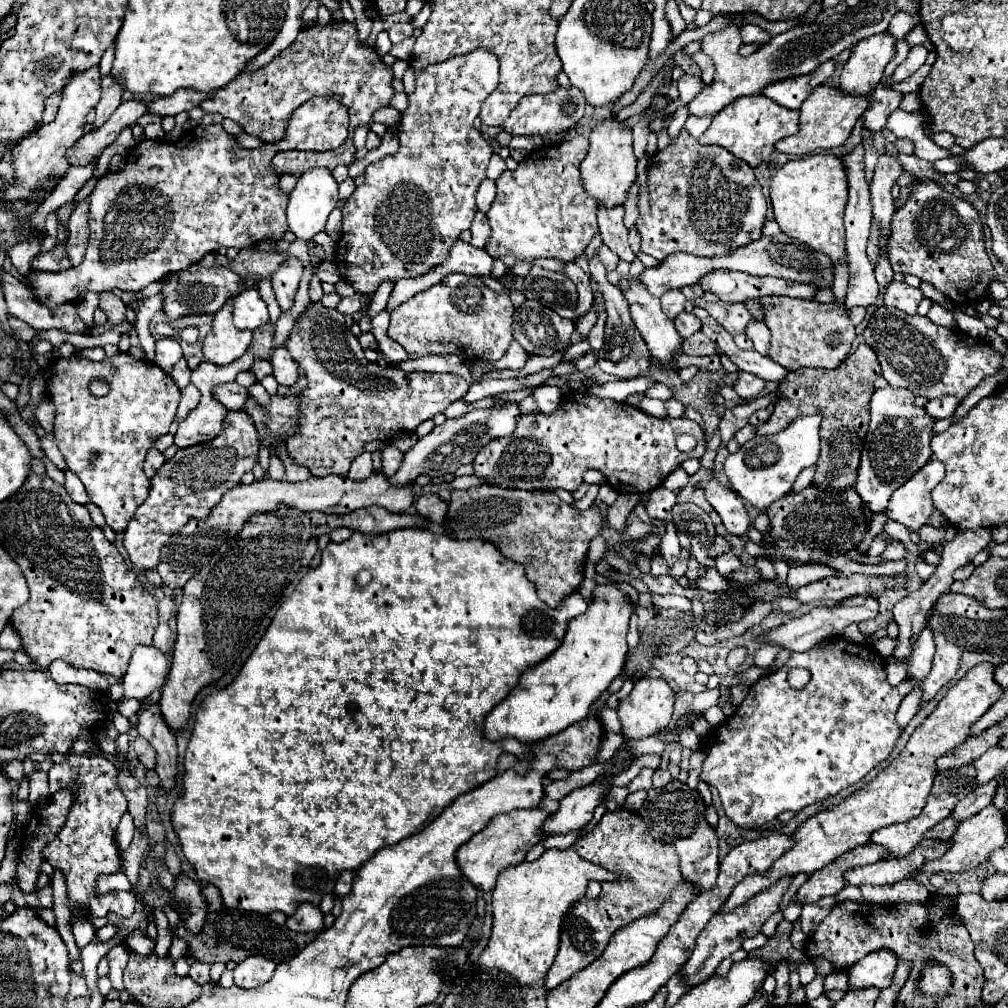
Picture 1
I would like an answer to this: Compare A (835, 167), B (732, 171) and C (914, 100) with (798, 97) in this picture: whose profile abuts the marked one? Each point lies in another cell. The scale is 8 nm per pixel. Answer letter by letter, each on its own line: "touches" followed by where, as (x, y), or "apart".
A: apart
B: apart
C: apart

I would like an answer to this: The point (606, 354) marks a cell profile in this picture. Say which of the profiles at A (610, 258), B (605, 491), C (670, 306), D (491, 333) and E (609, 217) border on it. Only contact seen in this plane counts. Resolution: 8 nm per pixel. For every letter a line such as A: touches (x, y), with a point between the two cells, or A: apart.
A: touches (600, 258)
B: apart
C: apart
D: apart
E: touches (601, 237)

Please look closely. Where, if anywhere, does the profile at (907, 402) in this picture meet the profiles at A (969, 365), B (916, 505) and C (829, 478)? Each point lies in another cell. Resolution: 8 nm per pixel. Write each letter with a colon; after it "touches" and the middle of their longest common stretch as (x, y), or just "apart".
A: touches (902, 387)
B: touches (905, 482)
C: touches (864, 438)

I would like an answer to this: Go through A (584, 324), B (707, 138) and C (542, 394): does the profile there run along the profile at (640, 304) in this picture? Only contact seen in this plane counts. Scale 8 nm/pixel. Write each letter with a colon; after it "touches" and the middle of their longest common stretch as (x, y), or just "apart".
A: apart
B: apart
C: apart

